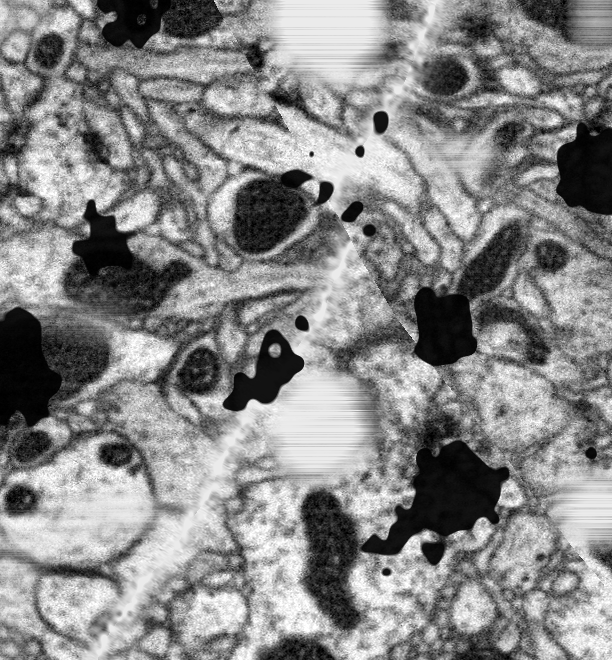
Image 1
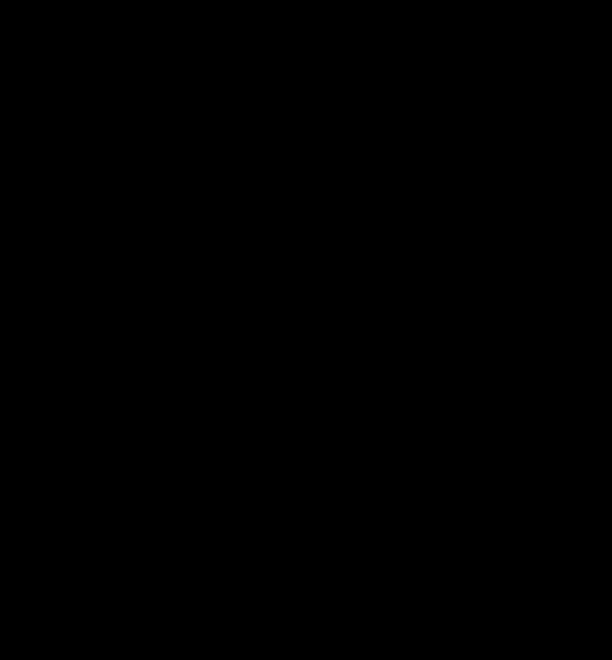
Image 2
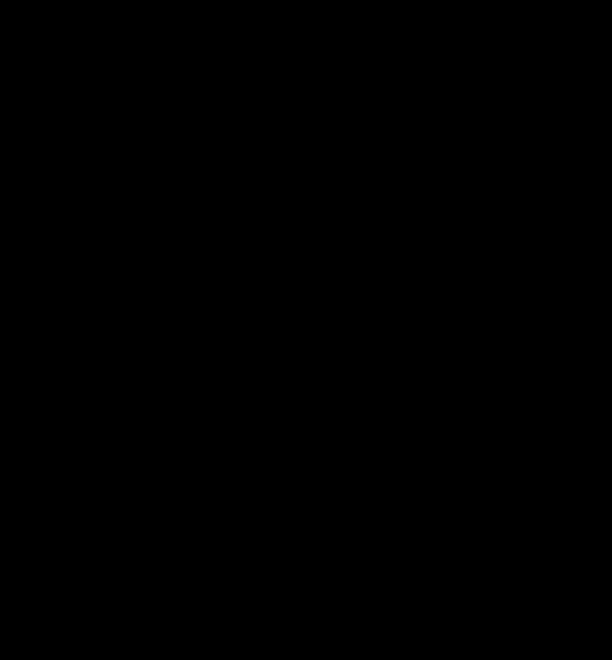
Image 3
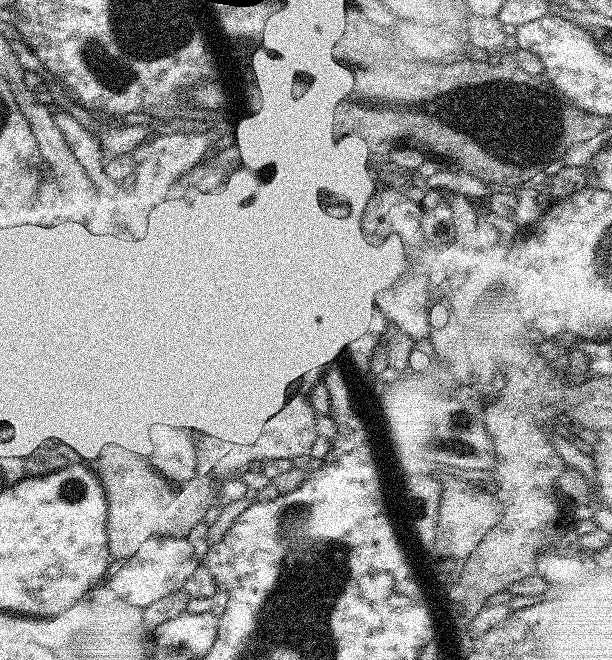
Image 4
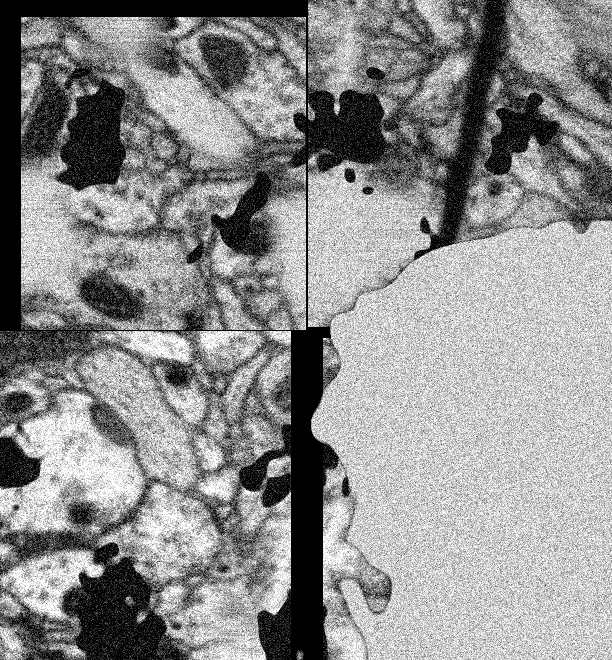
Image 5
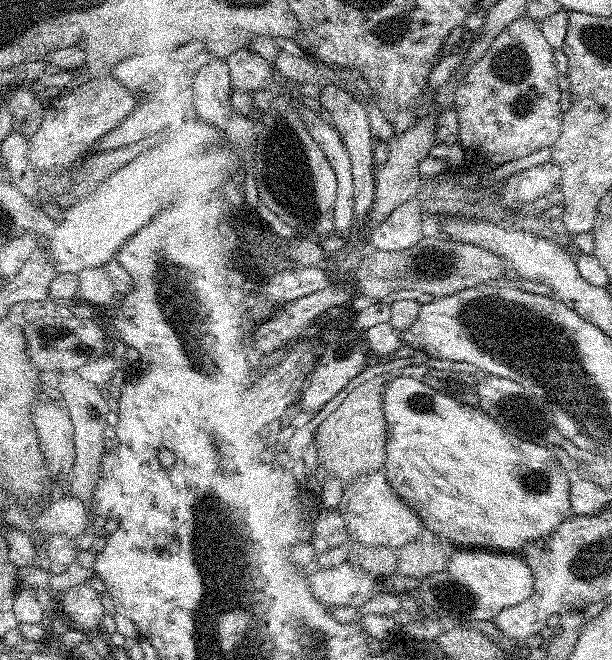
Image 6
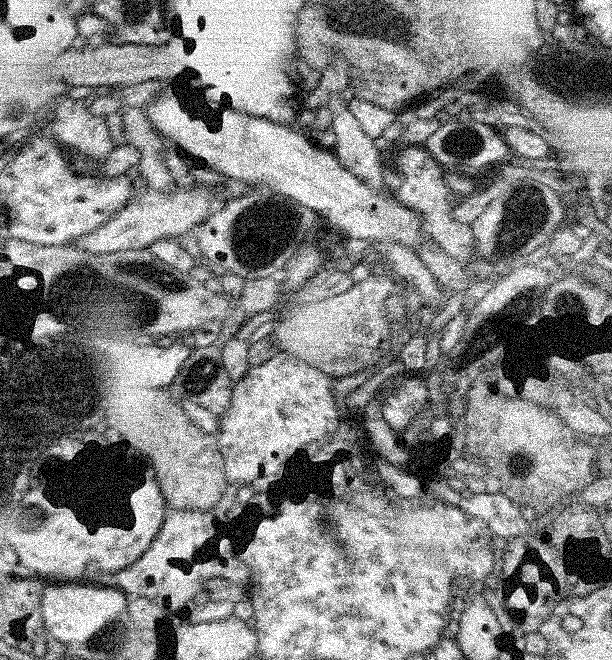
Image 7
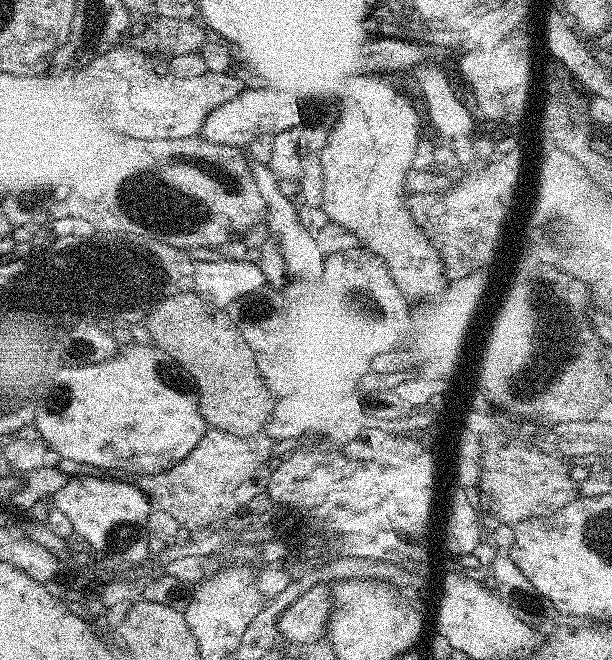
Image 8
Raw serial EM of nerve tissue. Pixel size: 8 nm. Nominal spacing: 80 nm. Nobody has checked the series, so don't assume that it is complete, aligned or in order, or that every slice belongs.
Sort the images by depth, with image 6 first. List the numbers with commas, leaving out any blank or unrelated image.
6, 4, 1, 7, 8, 5

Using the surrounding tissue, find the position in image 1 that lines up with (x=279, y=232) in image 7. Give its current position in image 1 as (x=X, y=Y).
(x=274, y=214)

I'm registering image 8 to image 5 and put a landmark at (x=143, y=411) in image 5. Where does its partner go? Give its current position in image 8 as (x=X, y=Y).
(x=211, y=354)

